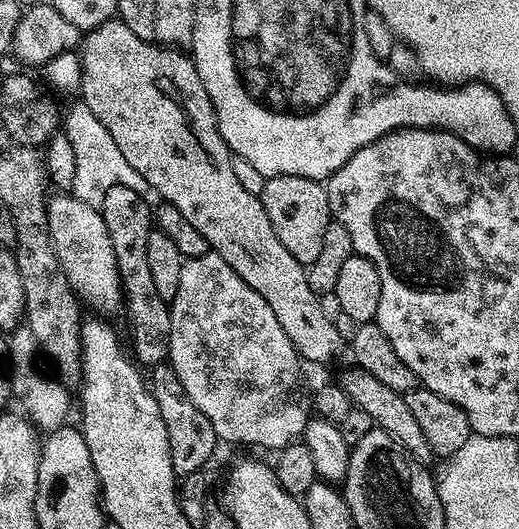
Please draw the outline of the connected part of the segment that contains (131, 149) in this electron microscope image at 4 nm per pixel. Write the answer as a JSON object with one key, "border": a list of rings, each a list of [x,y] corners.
{"border":[[[112,18],[97,28],[86,31],[79,45],[79,55],[83,70],[80,99],[89,107],[91,114],[95,114],[95,118],[99,118],[99,122],[103,122],[103,126],[107,126],[111,138],[115,138],[115,146],[119,146],[123,158],[127,158],[127,163],[132,169],[146,179],[150,189],[154,193],[157,191],[164,203],[175,206],[175,210],[179,210],[179,214],[183,214],[183,218],[187,218],[187,222],[191,222],[191,226],[195,226],[195,230],[199,230],[199,234],[203,234],[203,238],[207,238],[210,249],[217,252],[219,258],[223,258],[223,262],[227,262],[227,266],[231,266],[231,270],[235,270],[235,274],[239,274],[239,278],[243,278],[243,282],[247,282],[247,286],[251,286],[251,290],[255,290],[255,294],[259,294],[259,298],[263,298],[263,302],[267,302],[267,306],[271,306],[275,318],[279,318],[279,326],[283,326],[283,334],[287,334],[287,338],[291,338],[298,357],[305,362],[310,360],[313,364],[329,364],[344,348],[346,351],[347,342],[339,336],[339,331],[333,325],[330,313],[325,313],[325,308],[321,305],[324,304],[322,297],[317,296],[311,290],[306,265],[291,258],[291,254],[287,254],[287,246],[283,246],[283,242],[279,242],[279,238],[271,226],[271,218],[267,218],[267,210],[263,206],[261,197],[251,194],[248,190],[243,190],[243,186],[237,180],[235,170],[231,166],[234,155],[230,152],[223,134],[219,134],[217,115],[213,109],[211,98],[207,94],[207,86],[203,86],[203,78],[199,78],[199,70],[193,65],[192,59],[188,55],[182,54],[178,49],[138,38],[135,34],[131,34],[131,30],[127,30],[127,26],[119,18]]]}

